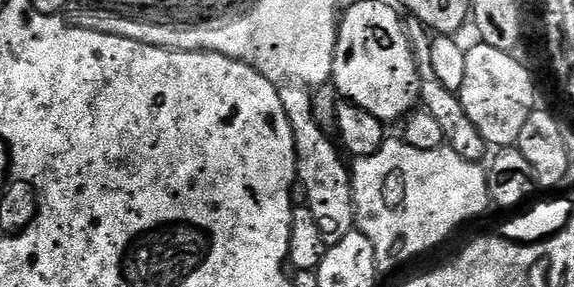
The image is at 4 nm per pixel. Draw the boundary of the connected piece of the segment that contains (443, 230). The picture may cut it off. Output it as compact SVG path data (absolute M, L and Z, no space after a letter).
M387 139L379 153L359 157L353 164L356 229L368 235L382 271L436 248L453 229L480 216L492 205L486 169L449 147L420 151L404 139Z

